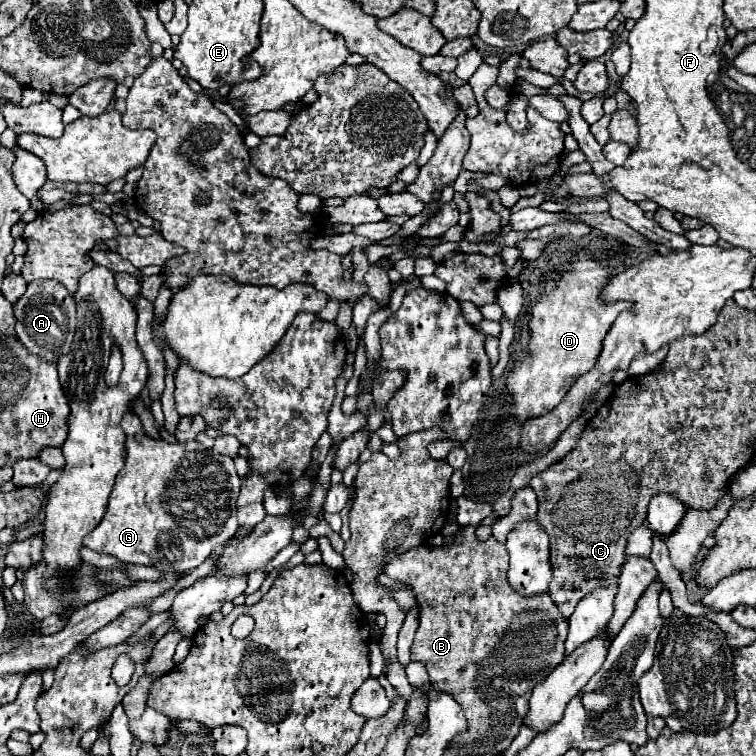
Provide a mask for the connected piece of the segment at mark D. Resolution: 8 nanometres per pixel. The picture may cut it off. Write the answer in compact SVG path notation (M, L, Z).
M576 248L572 272L564 274L556 290L542 296L532 308L532 318L528 324L532 334L528 344L530 358L516 364L506 380L506 388L514 396L514 406L510 408L512 416L524 422L528 418L536 418L554 410L574 384L574 378L594 368L594 360L602 350L602 340L610 330L610 324L622 310L630 308L622 302L604 304L598 298L600 288L606 284L610 274L610 266L604 266L592 258L586 248Z

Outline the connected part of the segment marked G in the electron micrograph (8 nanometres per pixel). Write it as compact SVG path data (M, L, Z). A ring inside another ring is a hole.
M132 412L122 418L122 430L126 436L132 436L126 438L126 464L116 476L104 518L84 538L84 546L100 554L112 554L122 562L144 564L162 572L174 572L176 568L190 570L200 566L218 544L224 544L238 530L236 498L240 492L240 476L236 474L232 458L214 454L198 442L168 444L164 440L152 440L144 432L140 418ZM188 454L194 454L194 468L184 468Z

